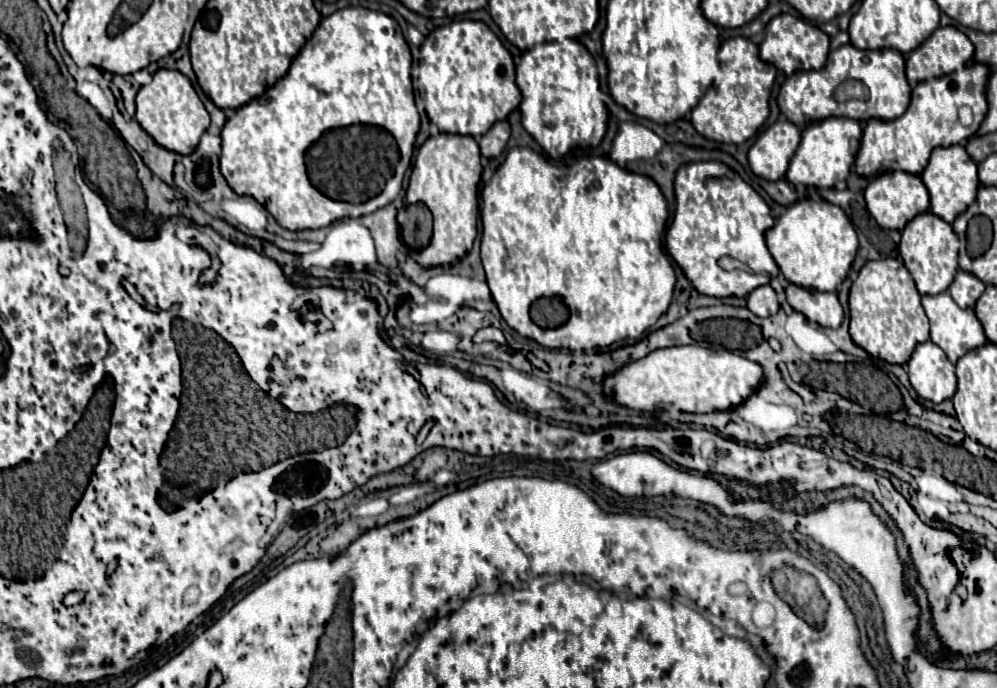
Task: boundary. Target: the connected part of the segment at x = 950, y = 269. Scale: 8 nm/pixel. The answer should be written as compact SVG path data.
M923 212L915 216L901 232L899 254L907 270L911 272L917 290L921 294L939 294L945 292L959 270L957 266L957 252L959 252L959 238L955 236L951 224L935 216L933 212Z

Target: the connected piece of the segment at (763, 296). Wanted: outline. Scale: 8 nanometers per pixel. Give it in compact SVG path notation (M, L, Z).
M769 284L755 288L755 290L749 292L749 296L747 296L747 308L749 308L755 316L761 316L761 318L771 316L771 314L777 314L779 302L777 302L775 290L773 290Z

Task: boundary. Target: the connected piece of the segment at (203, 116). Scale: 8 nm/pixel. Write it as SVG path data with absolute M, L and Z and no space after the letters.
M167 68L157 70L153 74L153 80L141 86L137 94L135 118L159 146L179 154L191 154L199 144L201 134L209 128L209 114L197 90L193 88L191 80L179 70L167 70Z

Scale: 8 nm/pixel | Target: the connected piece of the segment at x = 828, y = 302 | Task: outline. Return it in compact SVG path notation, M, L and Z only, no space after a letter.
M795 284L785 288L787 302L801 314L805 314L811 322L817 322L825 328L839 328L843 322L843 308L835 292L817 292L807 290Z

